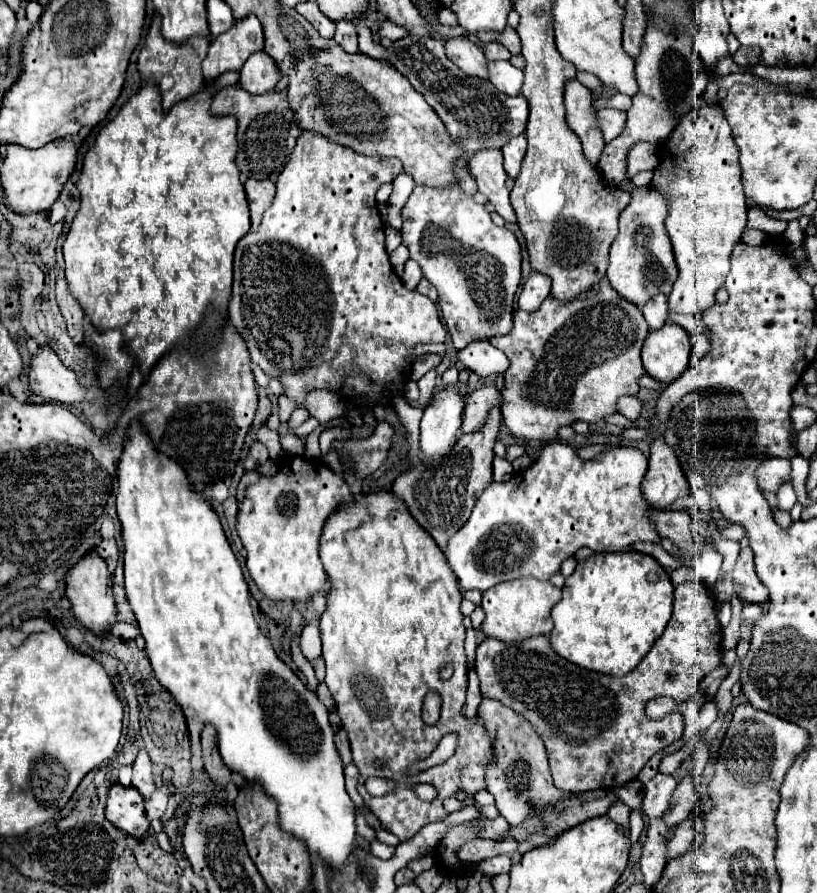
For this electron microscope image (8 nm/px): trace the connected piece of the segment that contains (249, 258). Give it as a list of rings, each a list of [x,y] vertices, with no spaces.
[[[301,133],[297,139],[293,157],[289,159],[289,163],[285,165],[285,169],[281,171],[281,175],[277,179],[277,195],[273,199],[273,205],[265,211],[259,229],[247,233],[237,243],[235,279],[233,279],[233,293],[231,293],[231,301],[229,301],[229,321],[237,329],[237,333],[245,335],[245,341],[249,341],[245,345],[249,349],[251,361],[257,363],[269,377],[277,377],[283,385],[283,395],[297,403],[295,411],[291,413],[291,419],[287,421],[289,429],[297,429],[301,423],[305,423],[311,417],[309,411],[305,409],[303,401],[305,401],[307,393],[311,393],[315,389],[327,389],[337,395],[351,395],[351,397],[353,395],[365,395],[365,397],[375,395],[379,405],[387,405],[387,395],[393,387],[393,381],[397,377],[407,379],[407,371],[409,371],[407,357],[411,355],[411,351],[425,343],[445,342],[447,331],[439,321],[435,303],[417,291],[405,289],[401,279],[395,275],[395,271],[389,263],[387,251],[385,251],[385,223],[377,211],[375,191],[379,189],[379,185],[393,181],[401,171],[403,171],[401,161],[397,161],[393,157],[359,155],[359,153],[353,153],[351,149],[345,149],[343,145],[333,145],[333,141],[325,141],[325,137],[321,137],[321,133]]]

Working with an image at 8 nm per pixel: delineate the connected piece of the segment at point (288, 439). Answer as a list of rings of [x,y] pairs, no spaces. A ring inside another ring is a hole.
[[[293,433],[281,435],[281,445],[287,455],[303,455],[303,451],[305,451],[305,441]]]

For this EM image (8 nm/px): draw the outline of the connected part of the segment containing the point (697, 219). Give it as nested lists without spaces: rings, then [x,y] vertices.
[[[701,105],[681,119],[667,147],[689,147],[681,155],[667,157],[655,167],[653,189],[667,199],[665,229],[669,233],[679,279],[669,295],[669,311],[679,315],[701,315],[715,303],[715,293],[725,285],[729,257],[741,241],[747,223],[745,193],[741,189],[739,151],[729,133],[729,123],[717,105]]]

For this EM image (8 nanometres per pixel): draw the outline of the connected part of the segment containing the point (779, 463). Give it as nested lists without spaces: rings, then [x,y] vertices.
[[[789,459],[761,461],[757,469],[757,483],[767,493],[779,493],[783,483],[791,483],[791,463]]]

